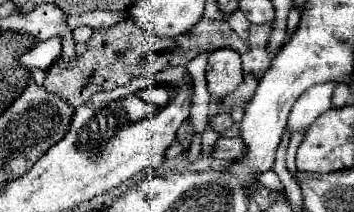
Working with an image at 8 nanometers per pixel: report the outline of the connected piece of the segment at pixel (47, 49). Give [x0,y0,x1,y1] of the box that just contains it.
[20,36,62,70]

